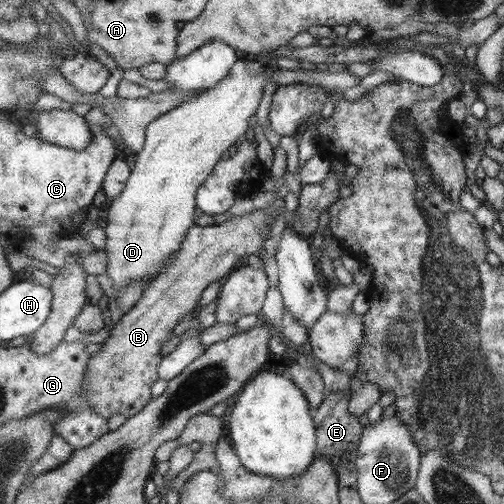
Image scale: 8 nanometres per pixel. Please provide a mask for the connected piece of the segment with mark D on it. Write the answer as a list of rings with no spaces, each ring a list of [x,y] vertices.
[[[237,60],[231,70],[219,83],[211,88],[193,95],[193,98],[173,108],[151,122],[146,130],[146,143],[143,150],[137,154],[130,179],[125,190],[117,198],[110,200],[105,208],[105,233],[107,237],[105,252],[109,256],[107,276],[113,281],[114,295],[121,291],[131,280],[148,280],[156,278],[168,261],[180,250],[189,229],[194,225],[194,207],[196,190],[201,183],[212,174],[213,167],[219,162],[221,154],[237,140],[243,138],[247,130],[247,120],[255,114],[257,104],[263,94],[263,86],[268,78],[259,75],[257,71],[251,72],[246,62]]]

